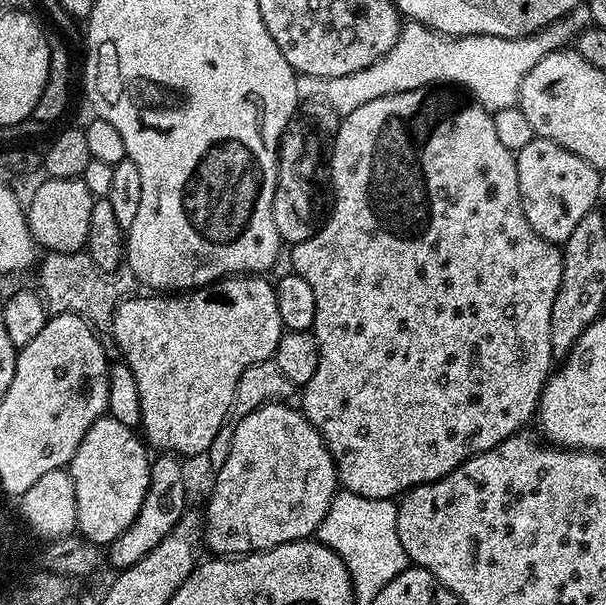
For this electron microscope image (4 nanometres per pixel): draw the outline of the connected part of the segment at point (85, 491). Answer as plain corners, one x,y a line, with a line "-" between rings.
110,413
89,425
89,433
81,437
81,445
77,445
77,453
73,453
69,464
69,474
77,497
75,525
79,535
91,543
110,545
118,535
125,533
125,529
129,529
129,525
133,525
141,509
141,501
145,501
145,493
149,489
152,456
147,455
147,451
148,444
132,428
121,425
121,421
117,421

